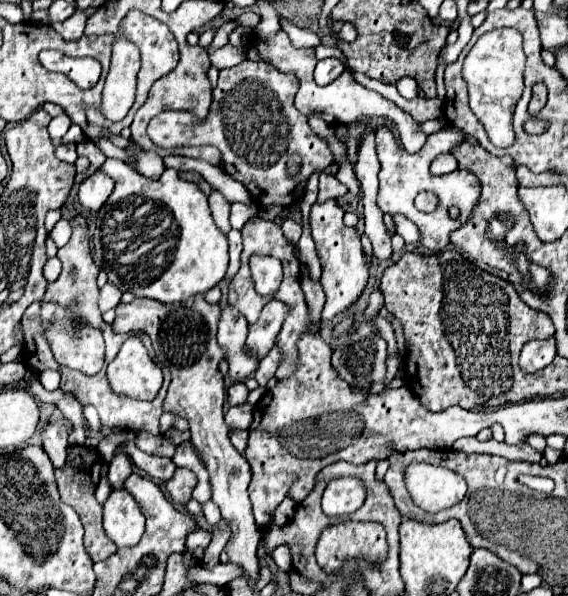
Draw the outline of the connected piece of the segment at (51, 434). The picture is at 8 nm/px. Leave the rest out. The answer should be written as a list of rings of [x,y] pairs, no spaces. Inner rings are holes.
[[[62,421],[48,422],[42,430],[42,448],[56,468],[62,468],[66,464],[68,435],[69,431]]]

